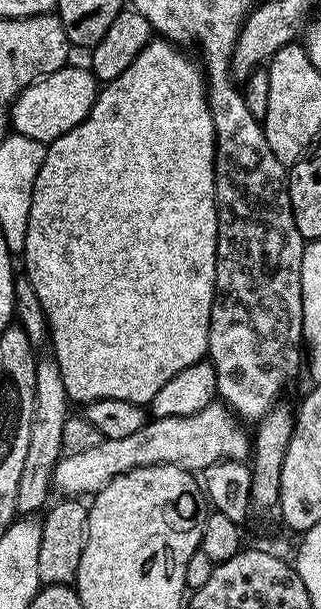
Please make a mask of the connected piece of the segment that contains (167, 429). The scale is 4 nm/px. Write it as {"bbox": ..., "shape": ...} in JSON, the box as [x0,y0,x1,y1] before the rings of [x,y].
{"bbox":[50,403,250,499],"shape":[[[206,403],[202,411],[186,413],[183,417],[156,417],[155,419],[145,420],[144,426],[134,435],[125,435],[122,439],[110,439],[105,437],[100,440],[98,447],[89,447],[86,451],[69,453],[61,456],[52,469],[50,478],[51,484],[56,485],[60,495],[67,495],[69,498],[76,499],[80,493],[94,495],[103,485],[110,483],[118,475],[122,475],[131,469],[146,467],[147,465],[177,465],[189,471],[203,471],[219,461],[244,461],[250,453],[250,433],[243,424],[234,416],[231,409],[223,403]]]}

